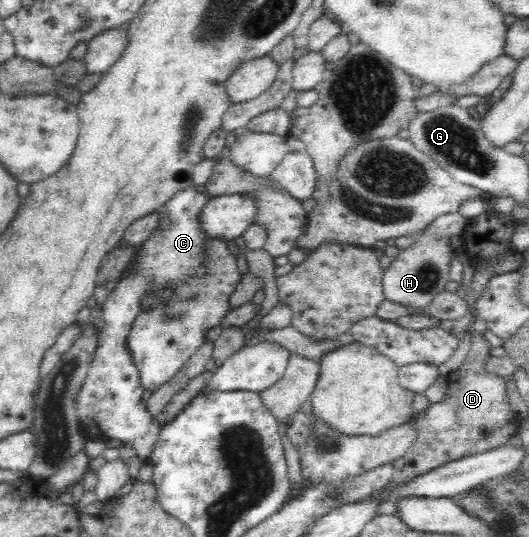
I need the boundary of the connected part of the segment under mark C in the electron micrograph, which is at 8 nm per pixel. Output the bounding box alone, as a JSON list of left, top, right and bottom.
[78,185,210,464]

